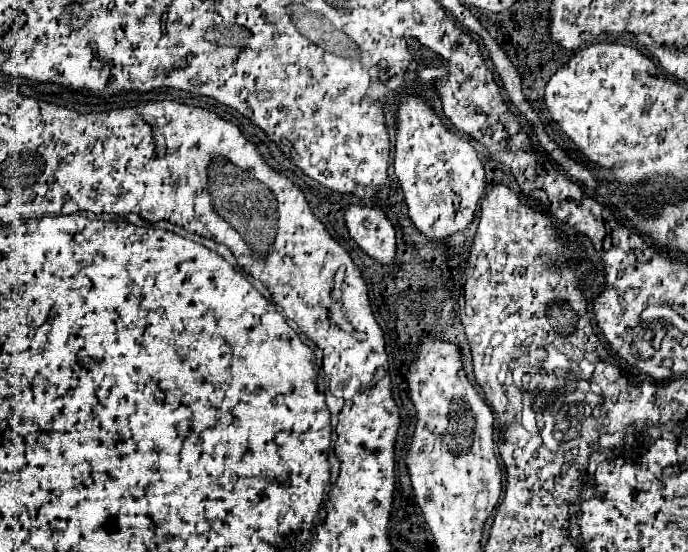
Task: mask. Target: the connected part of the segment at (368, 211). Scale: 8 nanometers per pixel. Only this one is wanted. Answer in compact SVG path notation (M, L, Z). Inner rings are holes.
M350 204L344 210L350 238L374 260L388 264L396 254L394 226L378 206Z

